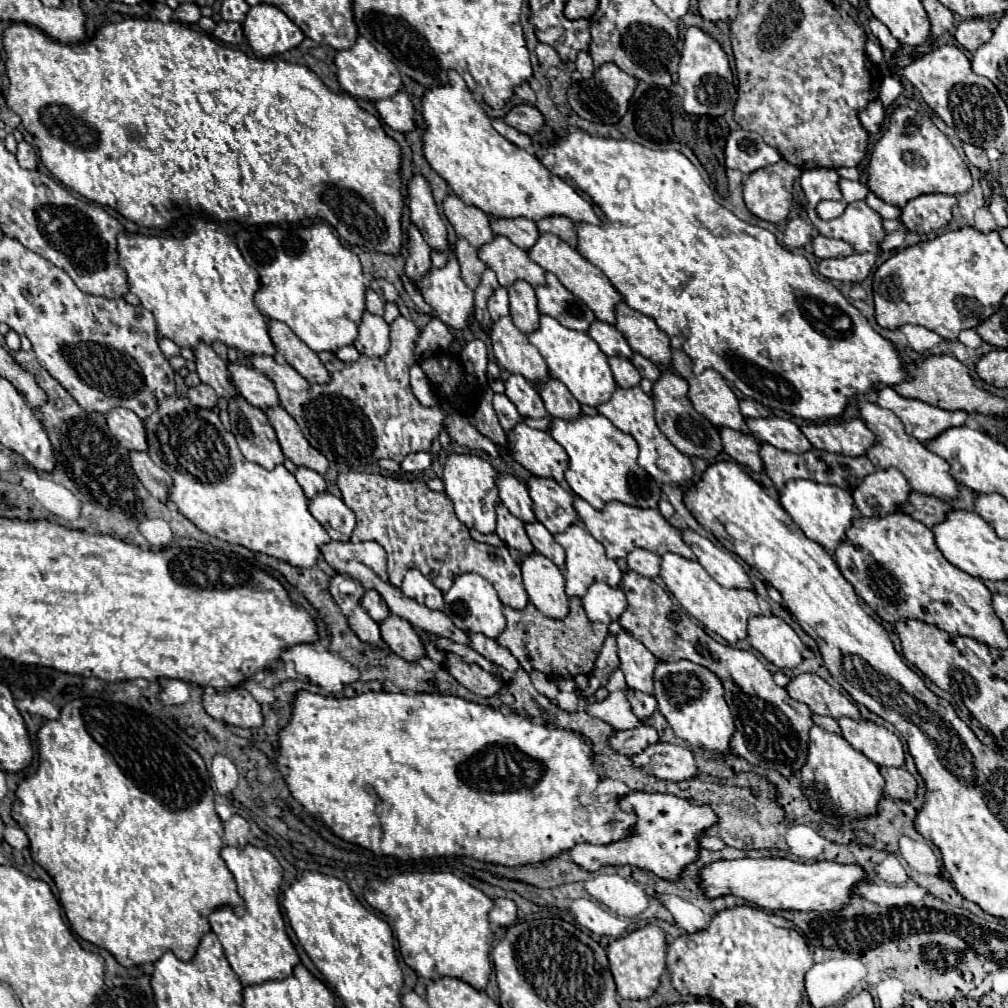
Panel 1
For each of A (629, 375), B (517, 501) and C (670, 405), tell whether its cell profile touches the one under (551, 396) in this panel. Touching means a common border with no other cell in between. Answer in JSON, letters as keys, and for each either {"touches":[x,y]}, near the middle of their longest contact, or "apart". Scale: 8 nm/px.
{"A":"apart","B":"apart","C":"apart"}

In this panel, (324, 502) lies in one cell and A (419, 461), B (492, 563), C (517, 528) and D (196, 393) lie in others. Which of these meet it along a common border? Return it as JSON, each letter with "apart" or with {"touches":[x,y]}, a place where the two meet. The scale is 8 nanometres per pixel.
{"A":"apart","B":{"touches":[354,515]},"C":"apart","D":"apart"}

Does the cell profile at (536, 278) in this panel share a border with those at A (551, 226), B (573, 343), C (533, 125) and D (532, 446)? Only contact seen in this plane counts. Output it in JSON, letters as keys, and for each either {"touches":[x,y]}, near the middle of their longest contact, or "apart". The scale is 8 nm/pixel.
{"A":"apart","B":"apart","C":"apart","D":"apart"}

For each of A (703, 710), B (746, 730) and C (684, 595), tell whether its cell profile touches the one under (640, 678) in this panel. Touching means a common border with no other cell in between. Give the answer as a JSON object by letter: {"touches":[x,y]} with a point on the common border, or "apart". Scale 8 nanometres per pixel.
{"A":{"touches":[652,677]},"B":{"touches":[642,643]},"C":"apart"}

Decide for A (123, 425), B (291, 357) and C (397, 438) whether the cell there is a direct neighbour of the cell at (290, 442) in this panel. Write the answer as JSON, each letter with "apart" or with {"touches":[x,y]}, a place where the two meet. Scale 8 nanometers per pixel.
{"A":"apart","B":"apart","C":{"touches":[304,435]}}

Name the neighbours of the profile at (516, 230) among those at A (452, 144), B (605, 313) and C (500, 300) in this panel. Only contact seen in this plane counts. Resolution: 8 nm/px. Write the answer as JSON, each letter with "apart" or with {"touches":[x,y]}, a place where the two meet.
{"A":{"touches":[512,217]},"B":{"touches":[533,243]},"C":"apart"}

